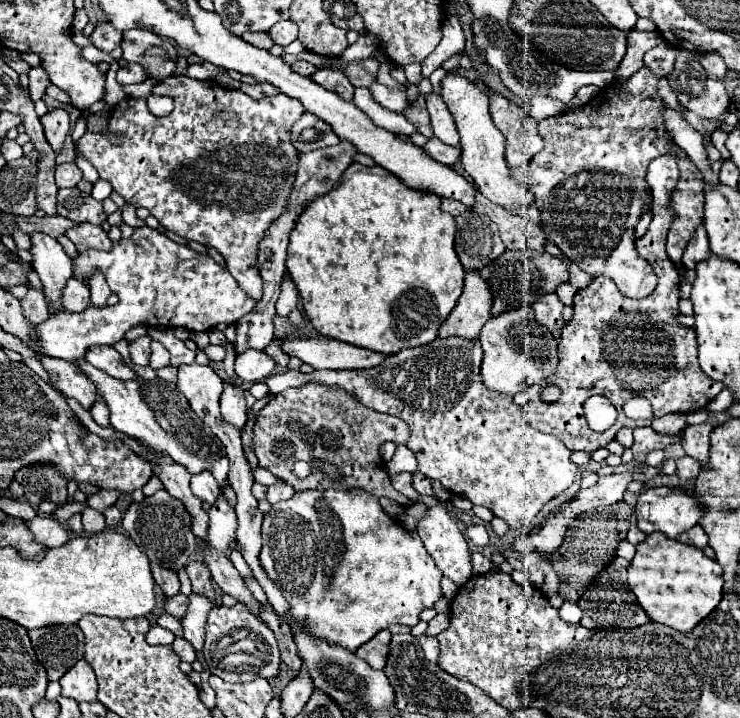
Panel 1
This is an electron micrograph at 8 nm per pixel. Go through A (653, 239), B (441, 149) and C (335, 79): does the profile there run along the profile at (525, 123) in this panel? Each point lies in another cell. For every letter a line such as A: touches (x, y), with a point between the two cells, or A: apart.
A: apart
B: apart
C: apart

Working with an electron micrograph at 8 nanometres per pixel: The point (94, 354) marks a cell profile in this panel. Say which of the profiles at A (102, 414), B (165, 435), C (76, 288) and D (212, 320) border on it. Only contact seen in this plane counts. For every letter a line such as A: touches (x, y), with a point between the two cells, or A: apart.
A: apart
B: touches (106, 373)
C: apart
D: touches (96, 344)

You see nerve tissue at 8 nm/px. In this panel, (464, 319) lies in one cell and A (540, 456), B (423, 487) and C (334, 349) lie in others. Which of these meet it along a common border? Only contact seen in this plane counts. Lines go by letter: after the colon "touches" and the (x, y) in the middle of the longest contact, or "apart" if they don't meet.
A: touches (458, 336)
B: apart
C: apart

